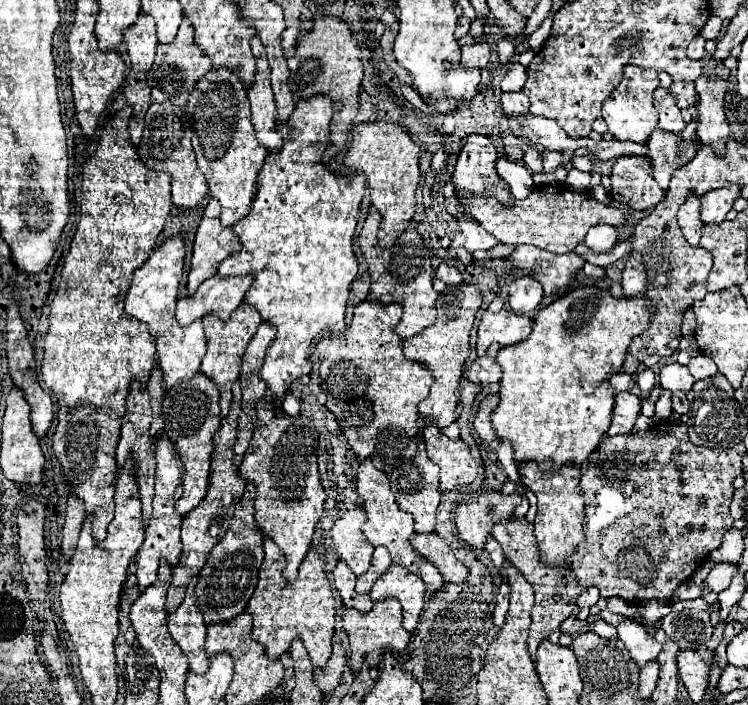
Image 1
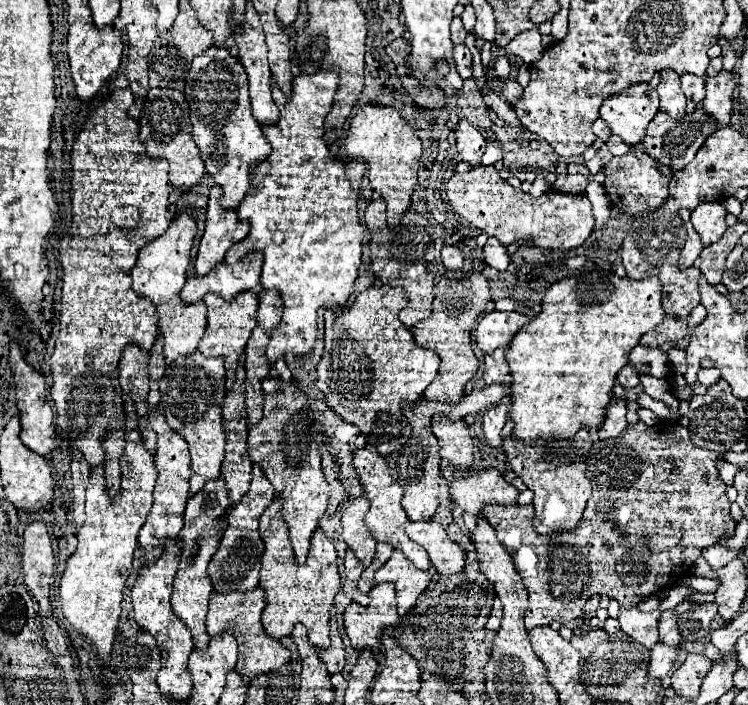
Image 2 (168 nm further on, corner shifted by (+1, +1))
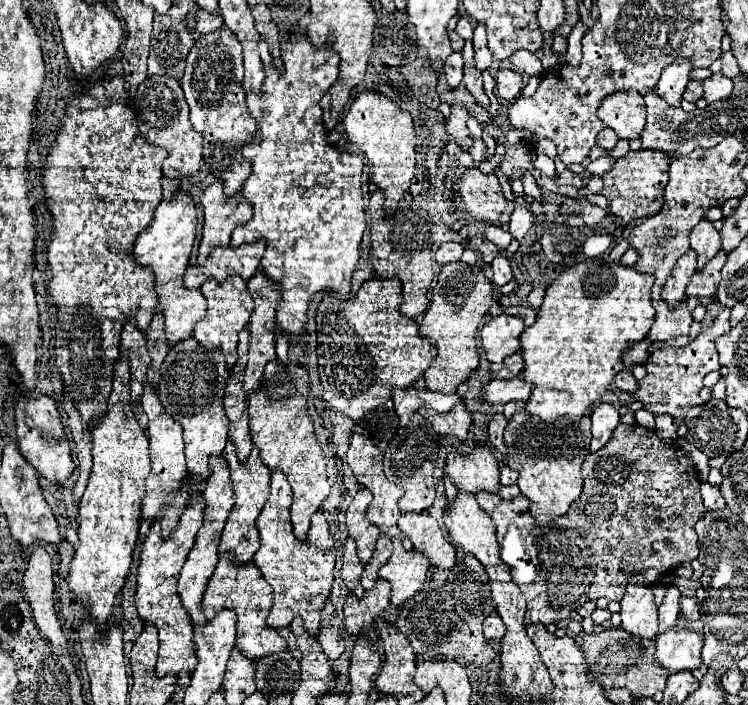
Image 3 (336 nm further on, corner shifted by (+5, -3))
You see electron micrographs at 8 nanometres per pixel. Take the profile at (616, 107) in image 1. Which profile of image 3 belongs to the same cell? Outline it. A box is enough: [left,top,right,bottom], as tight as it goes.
[598,92,646,140]

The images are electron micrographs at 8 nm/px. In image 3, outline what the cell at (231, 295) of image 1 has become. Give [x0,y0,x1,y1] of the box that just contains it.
[184,244,264,288]

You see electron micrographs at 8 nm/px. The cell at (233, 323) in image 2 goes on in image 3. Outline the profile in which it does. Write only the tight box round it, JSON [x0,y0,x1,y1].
[194,276,254,370]

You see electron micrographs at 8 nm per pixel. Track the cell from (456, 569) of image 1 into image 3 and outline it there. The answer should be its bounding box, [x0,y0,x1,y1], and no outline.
[398,512,456,568]

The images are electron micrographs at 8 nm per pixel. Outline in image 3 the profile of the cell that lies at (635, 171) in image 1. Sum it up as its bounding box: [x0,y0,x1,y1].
[602,150,670,224]

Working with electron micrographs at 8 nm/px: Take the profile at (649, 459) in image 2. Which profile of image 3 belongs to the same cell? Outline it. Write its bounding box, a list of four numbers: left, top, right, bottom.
[476,424,708,624]

